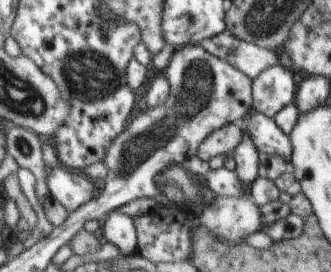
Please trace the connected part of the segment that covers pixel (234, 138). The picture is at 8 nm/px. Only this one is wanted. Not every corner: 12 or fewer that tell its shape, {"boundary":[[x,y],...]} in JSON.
{"boundary":[[242,126],[214,130],[198,146],[196,158],[232,152],[242,141]]}

